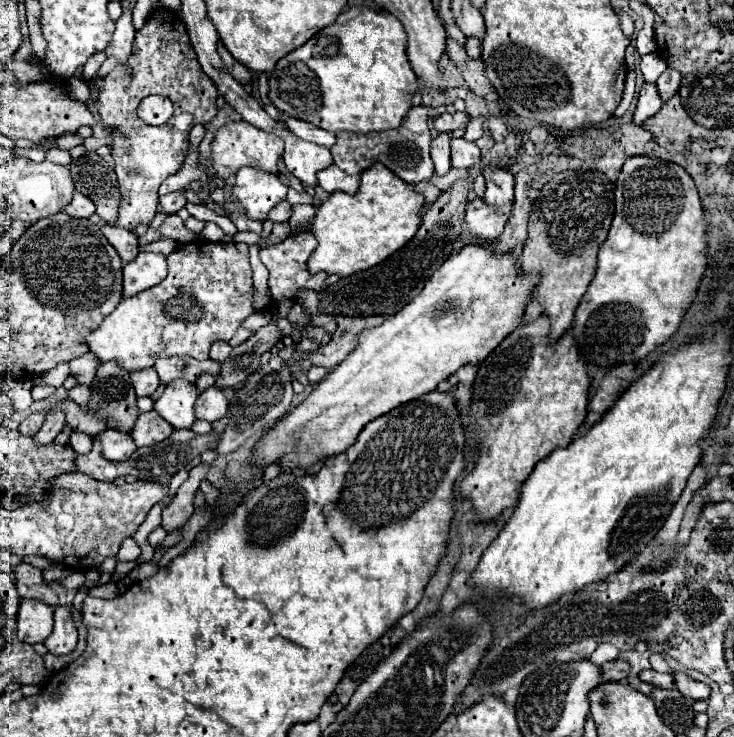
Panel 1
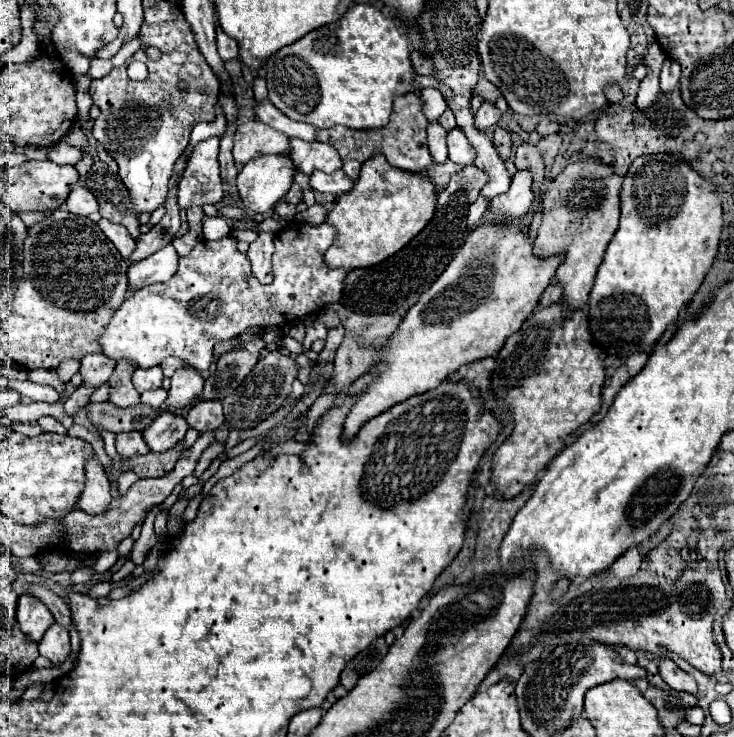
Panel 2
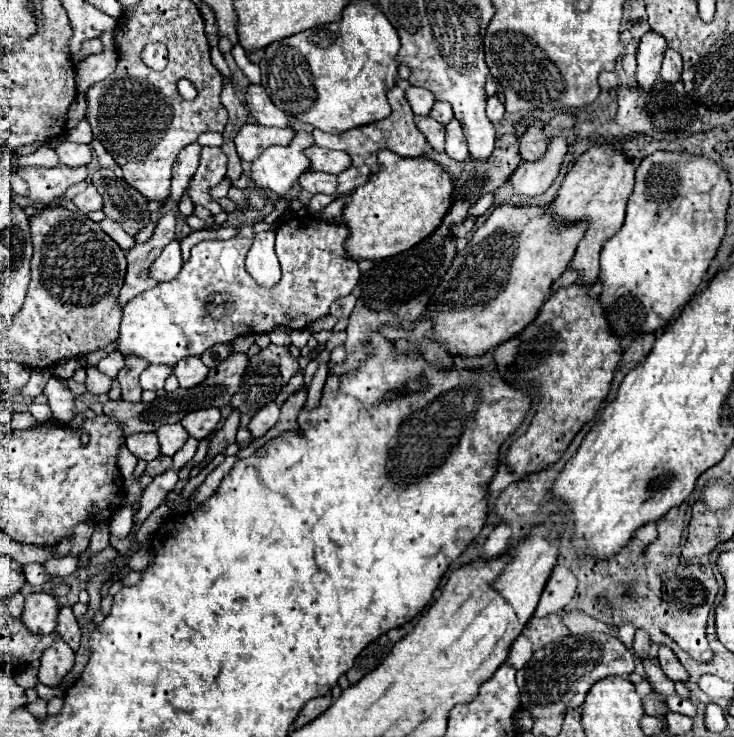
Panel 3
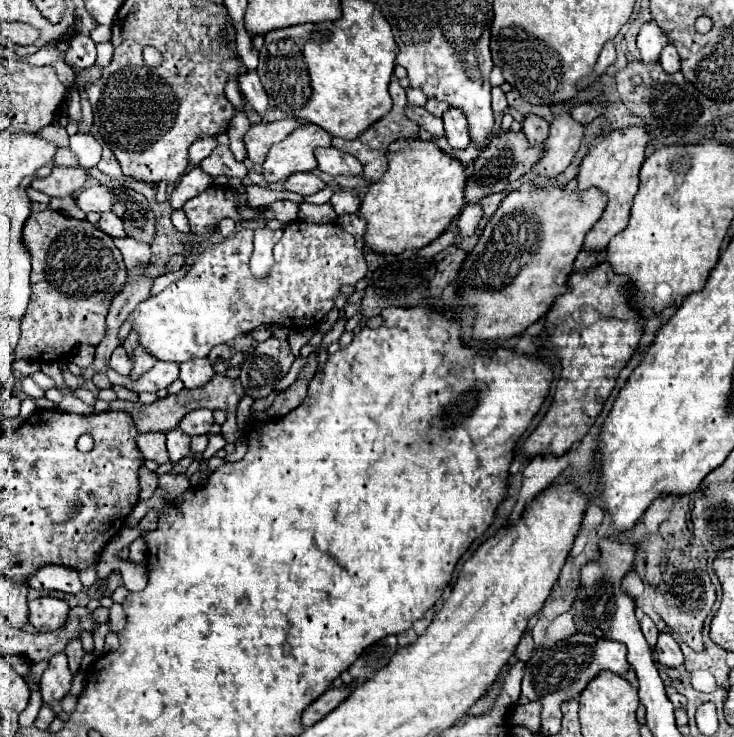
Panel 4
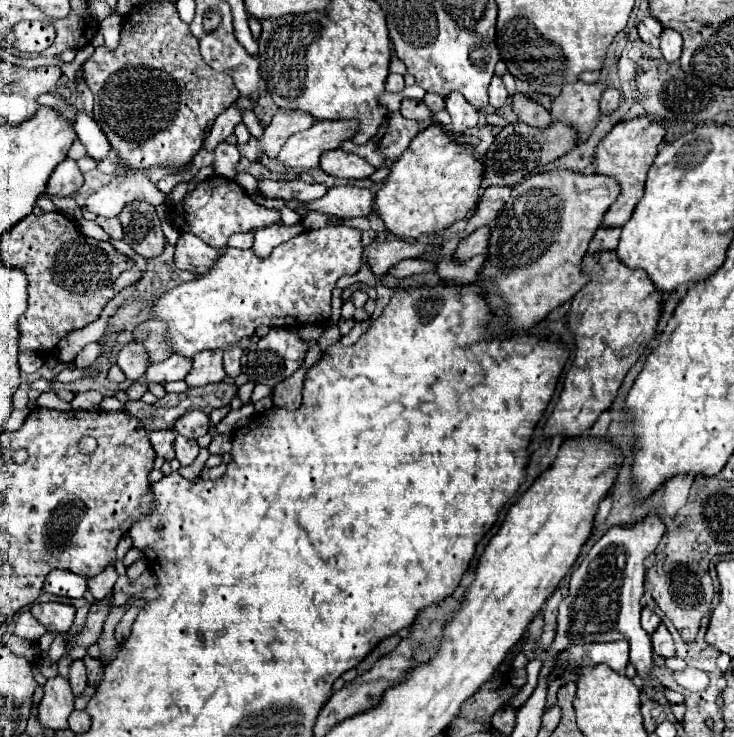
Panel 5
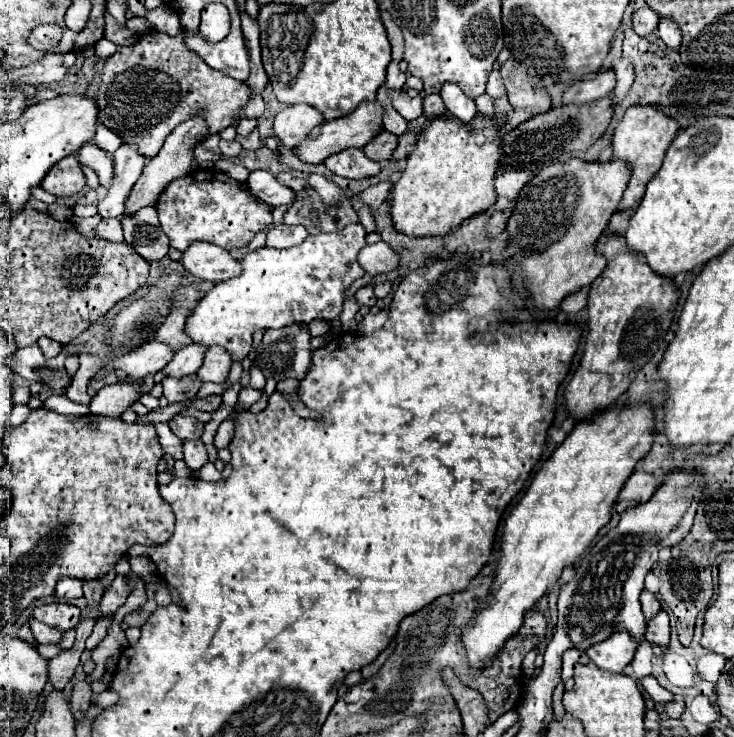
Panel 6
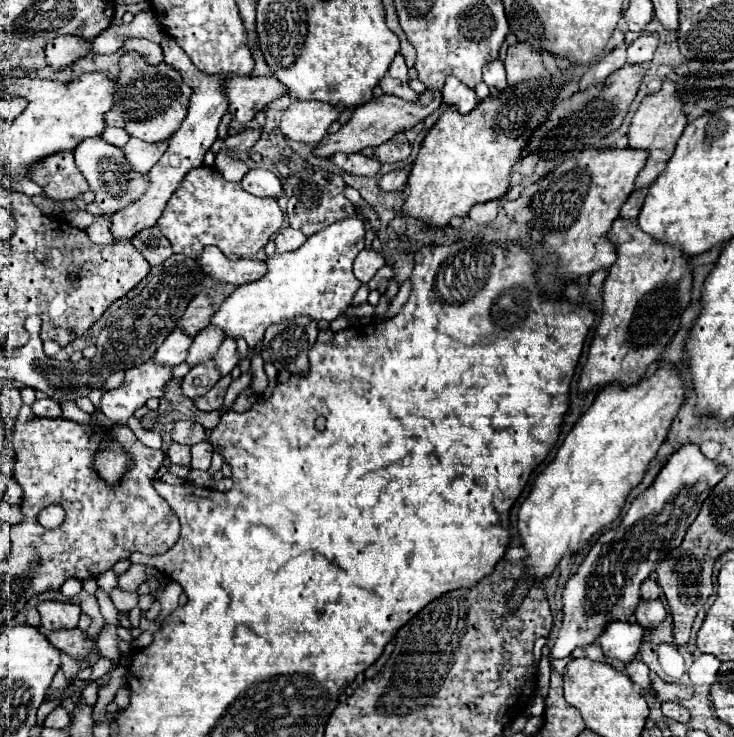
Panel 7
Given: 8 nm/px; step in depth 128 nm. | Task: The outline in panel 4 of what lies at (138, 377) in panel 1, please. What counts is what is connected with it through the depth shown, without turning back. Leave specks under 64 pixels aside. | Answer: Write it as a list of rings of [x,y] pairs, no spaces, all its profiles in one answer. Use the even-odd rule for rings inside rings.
[[[156,362],[154,368],[150,368],[144,376],[140,376],[140,380],[122,376],[110,367],[106,368],[106,375],[112,385],[125,386],[135,392],[158,392],[178,378],[178,364]]]

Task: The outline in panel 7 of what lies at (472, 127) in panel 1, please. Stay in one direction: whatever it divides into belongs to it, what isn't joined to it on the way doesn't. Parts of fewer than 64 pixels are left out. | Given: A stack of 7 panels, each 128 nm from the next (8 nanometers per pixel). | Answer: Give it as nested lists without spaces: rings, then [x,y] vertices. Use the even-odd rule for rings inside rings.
[[[500,60],[488,62],[488,66],[484,68],[484,82],[488,84],[488,88],[496,88],[496,90],[504,90],[508,86],[504,64]]]

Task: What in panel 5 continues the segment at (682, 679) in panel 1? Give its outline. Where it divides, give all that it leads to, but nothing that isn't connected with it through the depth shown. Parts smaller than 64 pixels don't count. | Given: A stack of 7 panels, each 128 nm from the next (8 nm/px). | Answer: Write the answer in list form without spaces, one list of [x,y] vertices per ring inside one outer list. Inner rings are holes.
[[[664,624],[658,626],[658,630],[652,634],[652,648],[654,654],[662,656],[662,658],[672,658],[676,656],[676,648],[674,648],[674,640],[668,632],[668,628]]]

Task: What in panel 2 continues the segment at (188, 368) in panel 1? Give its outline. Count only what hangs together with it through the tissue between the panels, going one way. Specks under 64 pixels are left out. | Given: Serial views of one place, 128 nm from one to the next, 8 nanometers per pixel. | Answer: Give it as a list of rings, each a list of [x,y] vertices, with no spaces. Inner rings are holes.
[[[170,356],[170,358],[166,358],[162,364],[162,370],[164,370],[164,376],[166,378],[170,378],[176,370],[182,370],[182,368],[188,368],[188,364],[182,360],[182,358],[174,358],[174,356]]]

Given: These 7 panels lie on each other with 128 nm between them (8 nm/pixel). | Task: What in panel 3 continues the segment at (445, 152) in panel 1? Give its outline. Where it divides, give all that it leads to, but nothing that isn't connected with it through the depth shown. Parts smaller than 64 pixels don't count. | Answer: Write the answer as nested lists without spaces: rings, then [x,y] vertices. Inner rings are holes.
[[[416,116],[416,126],[424,132],[428,144],[436,150],[436,152],[444,152],[444,126],[440,122],[436,122],[430,116]]]

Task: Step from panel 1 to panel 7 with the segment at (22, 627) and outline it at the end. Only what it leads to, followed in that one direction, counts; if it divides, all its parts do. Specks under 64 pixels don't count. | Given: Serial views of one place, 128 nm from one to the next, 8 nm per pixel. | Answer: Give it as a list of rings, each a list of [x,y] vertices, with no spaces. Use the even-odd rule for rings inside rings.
[[[40,602],[38,612],[42,618],[42,626],[46,630],[62,630],[62,628],[76,628],[78,618],[82,614],[80,606],[70,602]]]

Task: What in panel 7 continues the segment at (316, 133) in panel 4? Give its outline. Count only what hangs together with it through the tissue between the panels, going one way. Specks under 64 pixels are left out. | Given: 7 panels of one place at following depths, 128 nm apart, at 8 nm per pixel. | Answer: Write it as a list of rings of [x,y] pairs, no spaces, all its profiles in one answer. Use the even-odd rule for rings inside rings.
[[[426,90],[424,94],[420,94],[420,100],[416,104],[408,104],[396,96],[388,96],[382,94],[374,100],[370,100],[368,104],[358,106],[352,112],[352,118],[340,126],[338,132],[334,134],[326,134],[324,140],[314,148],[314,156],[318,158],[330,158],[336,152],[360,152],[366,146],[380,146],[384,142],[388,142],[396,132],[404,132],[406,128],[412,128],[414,124],[418,124],[420,120],[424,120],[426,116],[430,116],[432,112],[436,112],[442,104],[442,94],[438,90]]]

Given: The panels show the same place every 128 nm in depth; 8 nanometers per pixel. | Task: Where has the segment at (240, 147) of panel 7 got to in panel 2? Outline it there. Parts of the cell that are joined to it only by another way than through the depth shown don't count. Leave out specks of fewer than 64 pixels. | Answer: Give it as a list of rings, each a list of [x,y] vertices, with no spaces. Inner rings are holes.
[[[208,138],[200,142],[184,170],[184,176],[178,184],[178,206],[202,206],[216,204],[224,196],[224,182],[218,170],[218,138]]]

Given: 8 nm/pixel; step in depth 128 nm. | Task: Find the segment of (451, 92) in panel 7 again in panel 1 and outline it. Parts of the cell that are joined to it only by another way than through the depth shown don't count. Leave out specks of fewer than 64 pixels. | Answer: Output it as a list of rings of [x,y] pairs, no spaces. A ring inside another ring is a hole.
[[[452,138],[452,166],[470,170],[476,164],[480,164],[480,148],[464,138]]]

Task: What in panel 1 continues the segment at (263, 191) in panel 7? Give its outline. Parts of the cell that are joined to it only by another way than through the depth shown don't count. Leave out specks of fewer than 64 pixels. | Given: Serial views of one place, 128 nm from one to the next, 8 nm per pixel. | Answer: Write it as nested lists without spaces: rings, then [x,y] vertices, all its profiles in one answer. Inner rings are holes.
[[[336,164],[318,172],[318,186],[322,186],[330,194],[336,190],[354,194],[358,190],[358,184],[360,184],[360,176],[350,176],[348,172],[340,170]]]

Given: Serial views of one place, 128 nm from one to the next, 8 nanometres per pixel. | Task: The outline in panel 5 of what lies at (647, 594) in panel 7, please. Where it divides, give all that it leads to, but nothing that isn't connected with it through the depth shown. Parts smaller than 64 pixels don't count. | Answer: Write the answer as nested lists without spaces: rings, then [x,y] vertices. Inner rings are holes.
[[[644,608],[644,610],[642,610],[642,628],[644,628],[648,634],[654,634],[658,626],[660,626],[660,618],[658,618],[650,608]]]

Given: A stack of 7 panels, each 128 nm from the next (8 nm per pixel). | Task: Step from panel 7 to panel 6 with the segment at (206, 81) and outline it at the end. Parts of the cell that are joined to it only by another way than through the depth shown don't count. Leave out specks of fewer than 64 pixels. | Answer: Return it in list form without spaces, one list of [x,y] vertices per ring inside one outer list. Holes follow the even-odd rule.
[[[188,120],[188,124],[180,124],[176,128],[176,132],[172,132],[172,136],[168,136],[168,140],[164,142],[162,150],[158,152],[158,156],[154,156],[152,160],[148,160],[148,164],[144,166],[142,176],[138,178],[138,182],[134,184],[130,198],[128,198],[128,212],[134,212],[140,206],[148,206],[148,204],[156,204],[158,196],[164,192],[164,188],[180,176],[186,176],[192,168],[194,168],[194,156],[192,150],[196,144],[192,144],[192,140],[200,140],[200,136],[204,136],[204,120]]]

